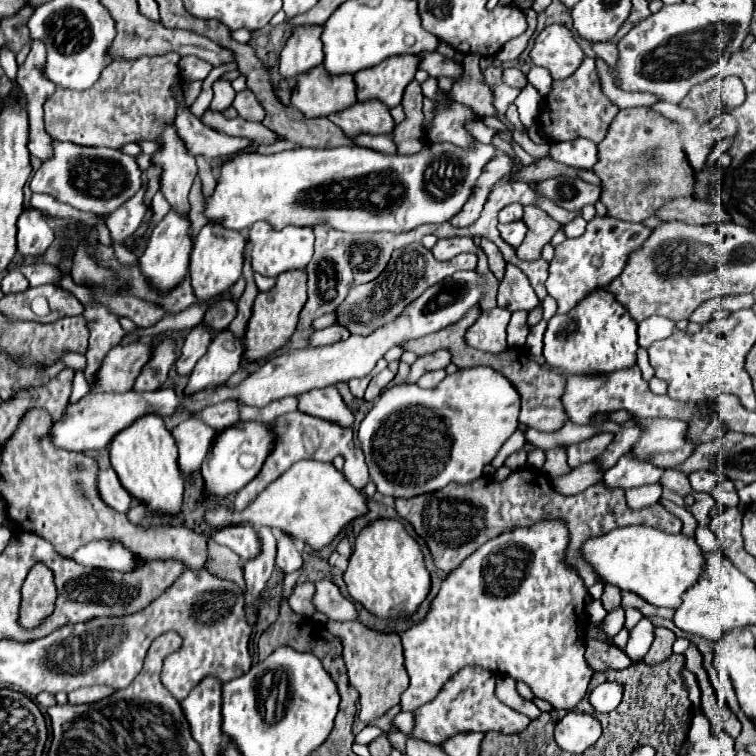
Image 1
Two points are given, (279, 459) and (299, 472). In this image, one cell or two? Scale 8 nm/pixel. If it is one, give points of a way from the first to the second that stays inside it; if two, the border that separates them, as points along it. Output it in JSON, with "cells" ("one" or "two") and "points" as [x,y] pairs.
{"cells":"two","points":[[249,505],[254,502],[254,499],[257,499],[257,496],[270,483],[273,483],[299,460],[317,459],[318,461],[332,462]]}

